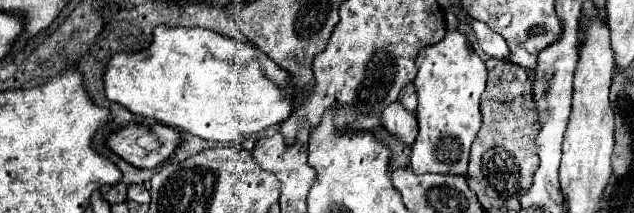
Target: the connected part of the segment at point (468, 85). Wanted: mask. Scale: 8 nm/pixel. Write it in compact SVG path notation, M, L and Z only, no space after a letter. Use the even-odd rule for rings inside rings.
M448 30L442 42L420 50L416 58L416 66L418 66L418 74L414 78L414 86L416 86L416 96L418 96L418 108L416 108L418 136L416 136L416 142L412 144L410 168L414 168L416 174L440 172L440 174L464 176L466 166L468 166L470 144L480 128L480 96L486 86L486 66L482 58L474 52L470 38L460 30Z

